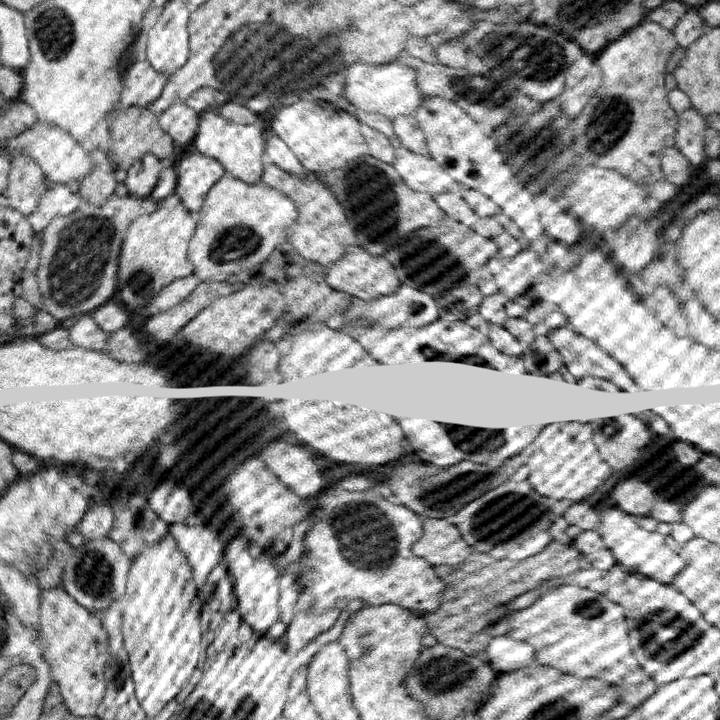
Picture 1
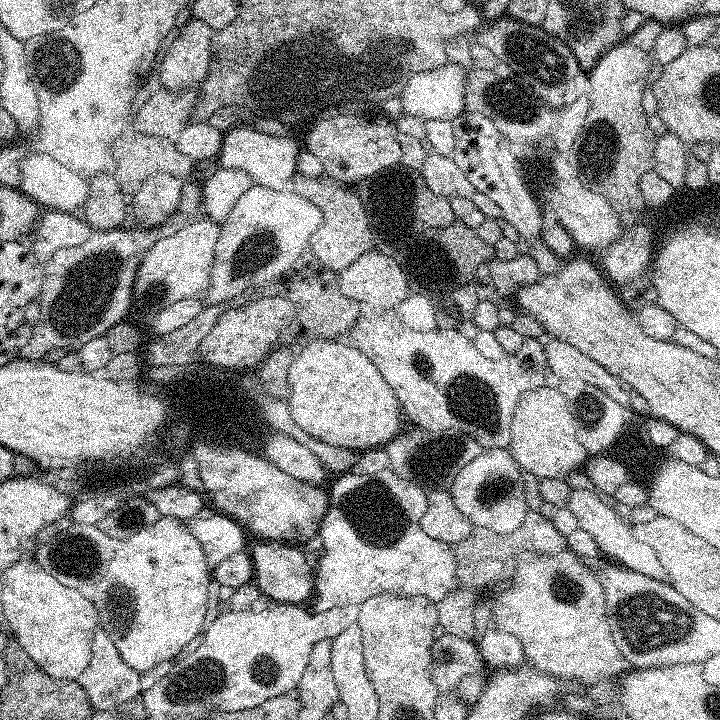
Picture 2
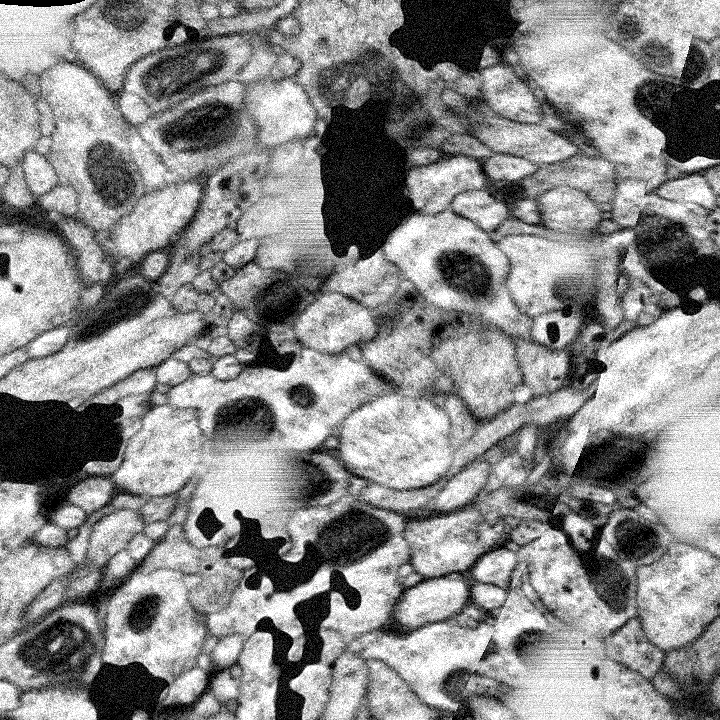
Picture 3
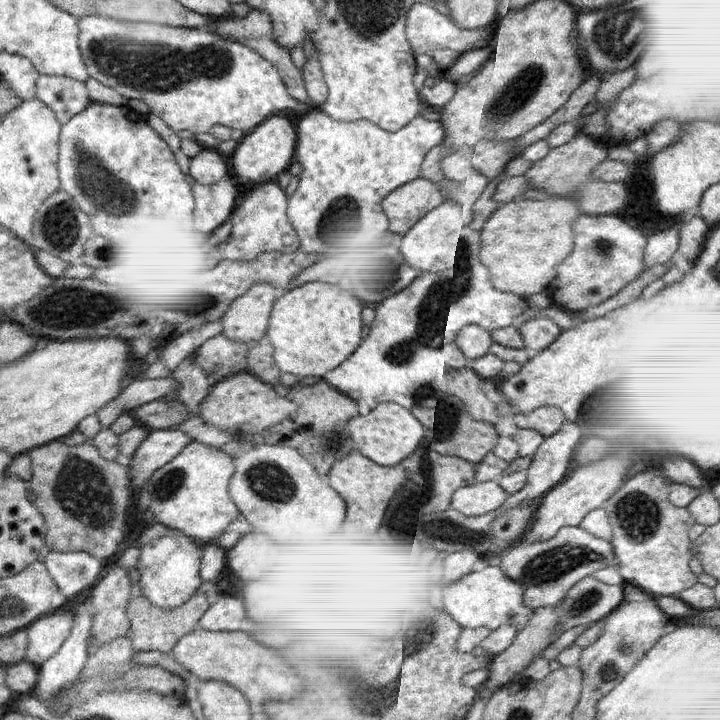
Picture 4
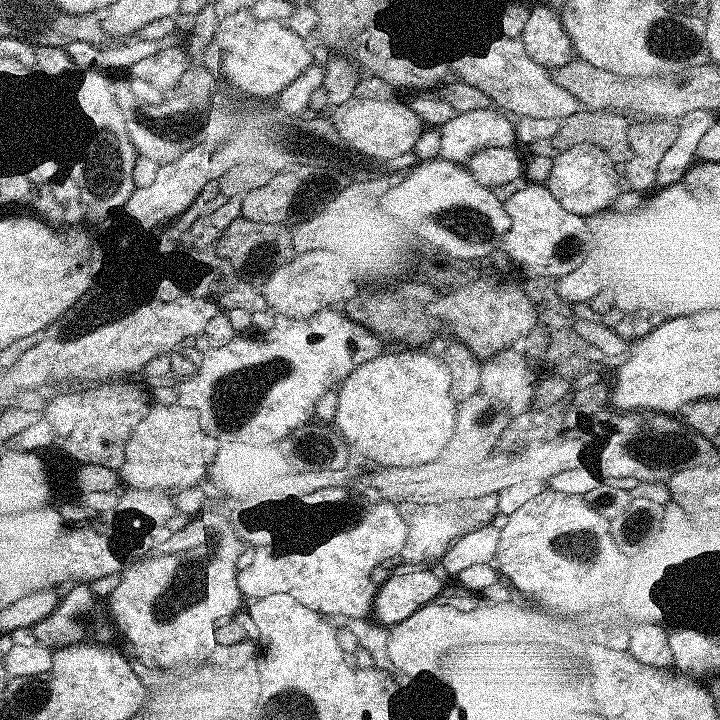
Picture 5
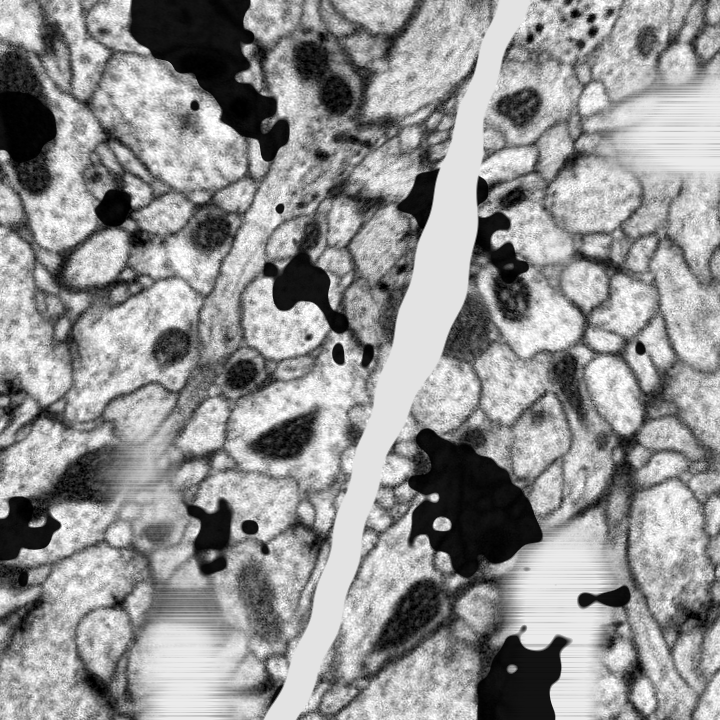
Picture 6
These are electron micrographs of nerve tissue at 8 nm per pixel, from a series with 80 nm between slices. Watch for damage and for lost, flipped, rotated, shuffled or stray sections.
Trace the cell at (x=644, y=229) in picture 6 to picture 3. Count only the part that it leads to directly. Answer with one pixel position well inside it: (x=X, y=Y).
(x=591, y=175)

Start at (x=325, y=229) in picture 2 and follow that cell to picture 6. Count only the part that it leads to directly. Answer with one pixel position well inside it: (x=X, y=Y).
(x=507, y=379)

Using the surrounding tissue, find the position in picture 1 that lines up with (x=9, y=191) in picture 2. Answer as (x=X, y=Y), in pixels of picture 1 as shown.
(x=0, y=150)

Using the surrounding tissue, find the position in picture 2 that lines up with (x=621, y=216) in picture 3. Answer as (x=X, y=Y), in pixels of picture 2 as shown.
(x=112, y=214)

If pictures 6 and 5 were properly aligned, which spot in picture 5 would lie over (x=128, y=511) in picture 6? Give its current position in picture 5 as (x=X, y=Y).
(x=165, y=535)

